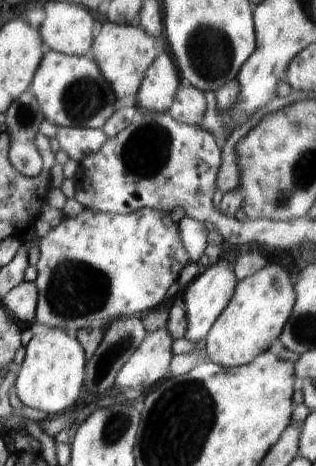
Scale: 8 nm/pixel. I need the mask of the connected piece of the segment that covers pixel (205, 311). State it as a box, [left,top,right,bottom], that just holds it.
[181,260,238,342]

